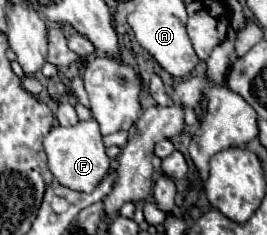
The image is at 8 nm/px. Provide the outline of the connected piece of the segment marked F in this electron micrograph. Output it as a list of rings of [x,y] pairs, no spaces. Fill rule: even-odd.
[[[91,120],[77,122],[75,126],[53,126],[51,132],[43,140],[45,154],[49,160],[49,170],[57,178],[61,186],[67,186],[77,192],[93,192],[97,184],[107,176],[109,172],[109,158],[105,154],[103,136],[99,132],[99,124]]]

